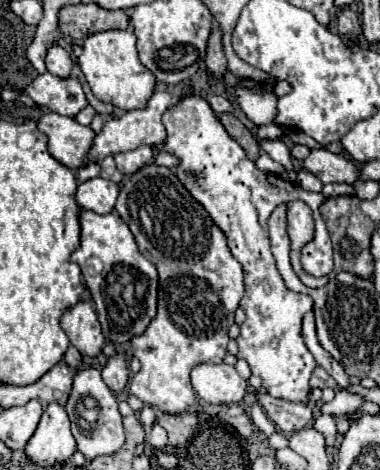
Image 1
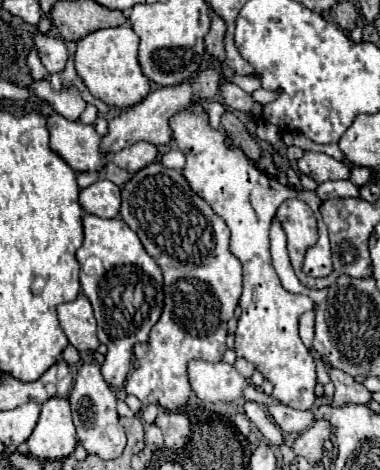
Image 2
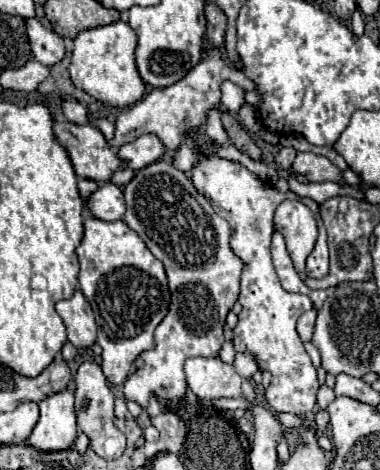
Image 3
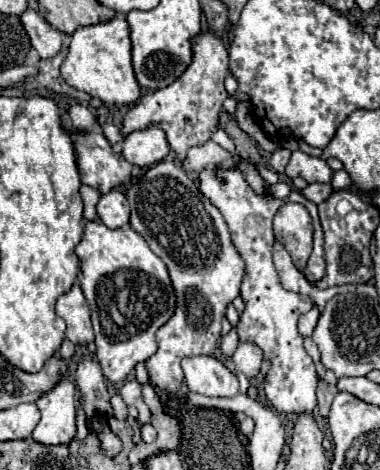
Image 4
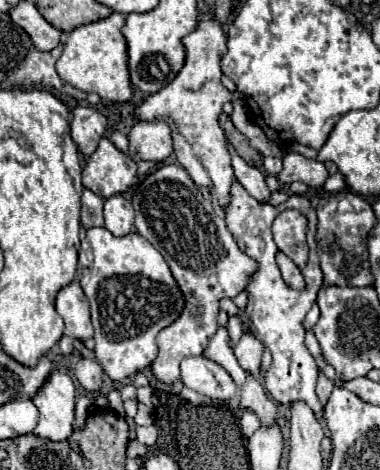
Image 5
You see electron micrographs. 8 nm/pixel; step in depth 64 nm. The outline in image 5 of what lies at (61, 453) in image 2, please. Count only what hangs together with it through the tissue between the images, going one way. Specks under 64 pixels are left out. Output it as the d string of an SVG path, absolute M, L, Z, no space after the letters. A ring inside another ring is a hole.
M54 368L32 398L40 412L34 434L48 440L66 440L74 430L74 396L76 388L70 374Z

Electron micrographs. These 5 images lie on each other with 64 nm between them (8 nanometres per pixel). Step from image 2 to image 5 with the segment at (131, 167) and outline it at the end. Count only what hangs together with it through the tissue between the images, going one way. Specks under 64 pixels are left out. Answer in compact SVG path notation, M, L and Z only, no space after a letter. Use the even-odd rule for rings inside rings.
M164 120L136 122L128 134L130 152L128 156L134 160L152 160L164 162L174 152L172 146L172 130Z

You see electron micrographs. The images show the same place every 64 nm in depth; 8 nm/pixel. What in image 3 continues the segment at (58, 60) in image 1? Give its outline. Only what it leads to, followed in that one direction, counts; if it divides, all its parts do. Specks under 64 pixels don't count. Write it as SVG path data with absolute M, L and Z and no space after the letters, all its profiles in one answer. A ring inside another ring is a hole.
M32 16L32 20L26 20L26 32L36 60L40 60L44 66L52 66L58 60L62 60L64 56L62 36L46 28L36 16Z

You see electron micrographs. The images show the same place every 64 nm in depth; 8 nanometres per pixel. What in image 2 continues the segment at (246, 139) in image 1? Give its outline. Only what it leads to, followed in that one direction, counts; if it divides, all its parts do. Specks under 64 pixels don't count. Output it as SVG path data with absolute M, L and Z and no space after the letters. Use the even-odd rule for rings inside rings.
M232 112L222 114L222 126L234 146L238 146L250 160L260 160L260 146L256 144L256 140L248 134L244 124Z

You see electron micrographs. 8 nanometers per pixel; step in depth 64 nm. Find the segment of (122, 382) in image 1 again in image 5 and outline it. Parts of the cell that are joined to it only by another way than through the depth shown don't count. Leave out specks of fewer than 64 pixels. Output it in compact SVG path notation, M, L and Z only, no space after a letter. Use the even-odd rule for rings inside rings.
M90 228L80 246L78 262L78 282L92 308L94 340L96 340L96 360L102 364L104 372L114 380L124 380L136 372L146 370L156 358L156 334L168 324L176 322L184 310L184 296L166 264L166 260L144 240L140 234L130 232L128 236L114 238L106 228Z

